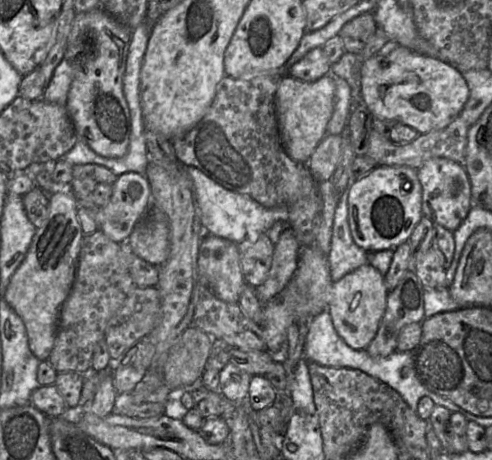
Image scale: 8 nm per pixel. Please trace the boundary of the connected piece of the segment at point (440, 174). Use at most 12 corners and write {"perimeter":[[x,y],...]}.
{"perimeter":[[463,164],[417,169],[423,216],[454,232],[472,206]]}

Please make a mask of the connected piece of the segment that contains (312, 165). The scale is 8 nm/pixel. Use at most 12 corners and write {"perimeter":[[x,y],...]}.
{"perimeter":[[326,134],[305,162],[318,183],[341,157],[342,135]]}

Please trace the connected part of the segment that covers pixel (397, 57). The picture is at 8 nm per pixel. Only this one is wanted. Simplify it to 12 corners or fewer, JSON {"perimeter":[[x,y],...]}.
{"perimeter":[[392,41],[361,64],[375,117],[419,134],[469,97],[453,65]]}

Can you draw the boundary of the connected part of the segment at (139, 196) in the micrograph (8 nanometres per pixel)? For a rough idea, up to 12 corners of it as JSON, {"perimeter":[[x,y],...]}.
{"perimeter":[[125,172],[95,212],[98,229],[127,242],[149,207],[145,175]]}

